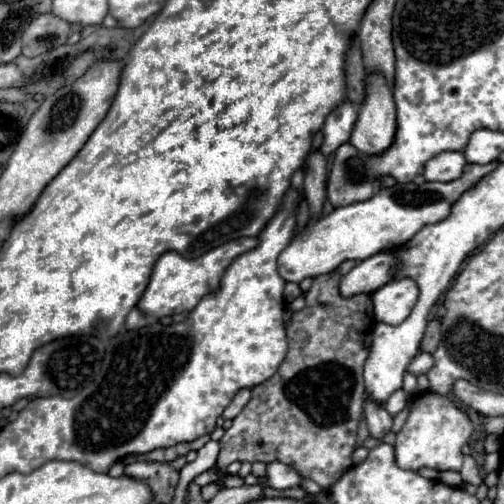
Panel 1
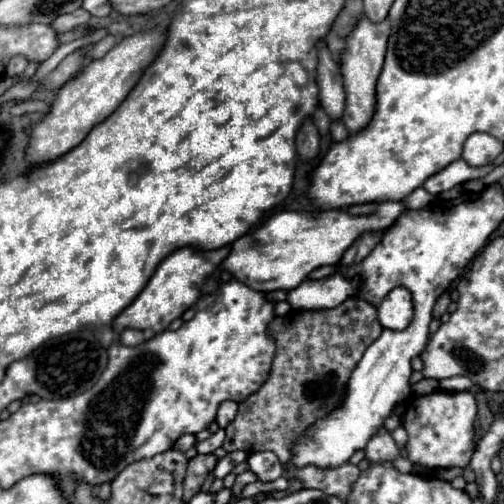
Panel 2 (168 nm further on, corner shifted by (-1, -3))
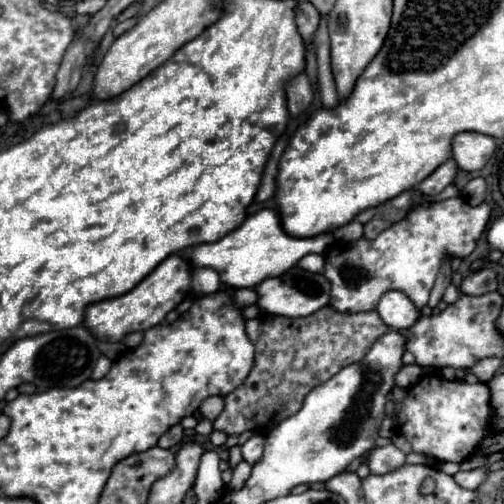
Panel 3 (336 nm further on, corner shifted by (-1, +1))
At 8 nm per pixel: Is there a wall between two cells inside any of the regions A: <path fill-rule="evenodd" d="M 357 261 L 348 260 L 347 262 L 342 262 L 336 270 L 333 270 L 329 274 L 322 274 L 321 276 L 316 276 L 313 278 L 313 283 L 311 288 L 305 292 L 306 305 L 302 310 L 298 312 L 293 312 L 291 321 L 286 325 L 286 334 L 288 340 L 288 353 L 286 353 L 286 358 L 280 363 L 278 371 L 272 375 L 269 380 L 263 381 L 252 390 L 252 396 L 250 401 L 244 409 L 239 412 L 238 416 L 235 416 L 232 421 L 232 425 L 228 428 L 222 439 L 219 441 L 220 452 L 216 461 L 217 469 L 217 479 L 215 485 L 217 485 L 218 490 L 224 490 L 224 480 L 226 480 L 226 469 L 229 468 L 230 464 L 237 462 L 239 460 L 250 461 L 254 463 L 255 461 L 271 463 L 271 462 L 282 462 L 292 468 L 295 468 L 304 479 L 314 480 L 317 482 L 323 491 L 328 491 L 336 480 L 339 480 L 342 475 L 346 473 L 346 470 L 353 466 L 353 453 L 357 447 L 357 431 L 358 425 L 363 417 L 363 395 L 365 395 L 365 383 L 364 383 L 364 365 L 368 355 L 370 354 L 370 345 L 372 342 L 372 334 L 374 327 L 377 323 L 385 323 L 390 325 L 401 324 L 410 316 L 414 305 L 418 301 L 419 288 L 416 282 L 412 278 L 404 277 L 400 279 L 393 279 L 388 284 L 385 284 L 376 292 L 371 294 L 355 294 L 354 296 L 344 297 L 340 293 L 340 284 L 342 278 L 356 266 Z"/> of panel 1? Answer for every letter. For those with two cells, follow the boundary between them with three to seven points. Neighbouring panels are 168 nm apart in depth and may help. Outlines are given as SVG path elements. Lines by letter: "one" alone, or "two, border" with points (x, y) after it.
A: two, border (371, 295), (372, 312), (377, 322)

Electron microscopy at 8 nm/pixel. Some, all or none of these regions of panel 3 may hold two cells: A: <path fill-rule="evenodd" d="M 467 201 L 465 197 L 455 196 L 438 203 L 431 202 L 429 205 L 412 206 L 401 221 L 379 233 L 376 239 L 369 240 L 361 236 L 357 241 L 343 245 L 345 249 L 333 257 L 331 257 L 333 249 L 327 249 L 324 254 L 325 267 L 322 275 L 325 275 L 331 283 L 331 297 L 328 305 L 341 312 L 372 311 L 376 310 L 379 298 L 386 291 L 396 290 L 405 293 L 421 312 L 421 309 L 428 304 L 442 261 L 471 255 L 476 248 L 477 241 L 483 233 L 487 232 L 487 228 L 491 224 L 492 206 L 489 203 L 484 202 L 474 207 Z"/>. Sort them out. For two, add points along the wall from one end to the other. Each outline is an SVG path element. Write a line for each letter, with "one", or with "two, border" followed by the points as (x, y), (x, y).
A: one

